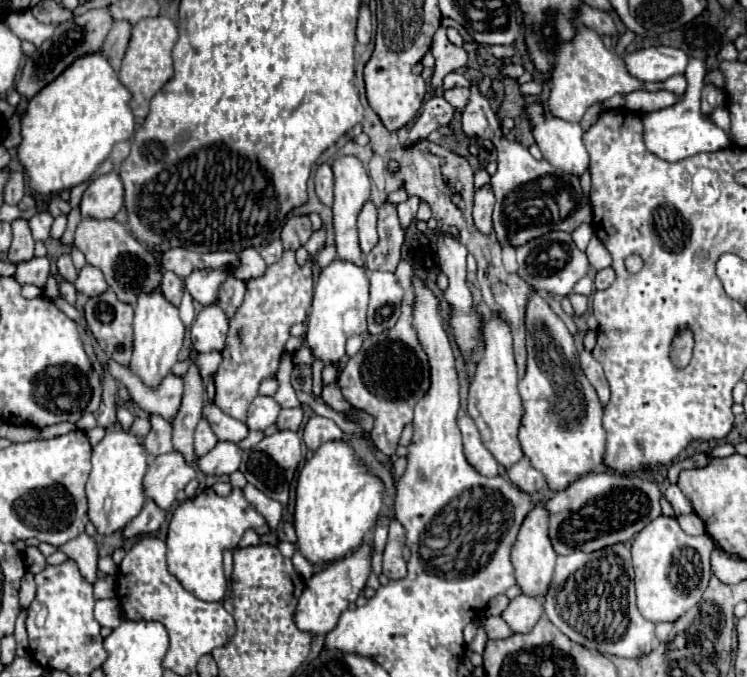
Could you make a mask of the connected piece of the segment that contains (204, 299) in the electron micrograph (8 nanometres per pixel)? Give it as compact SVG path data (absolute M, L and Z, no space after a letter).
M202 269L202 271L194 271L184 283L194 301L198 301L200 305L210 305L210 303L214 303L216 295L218 295L218 287L224 279L226 279L226 271Z

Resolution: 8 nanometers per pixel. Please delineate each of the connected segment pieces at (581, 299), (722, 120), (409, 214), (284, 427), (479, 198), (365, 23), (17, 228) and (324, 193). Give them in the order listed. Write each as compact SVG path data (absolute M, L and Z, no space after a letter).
M572 293L572 295L568 295L568 297L570 297L570 301L572 301L574 313L576 313L576 315L584 315L584 313L586 313L586 307L588 307L588 297L586 297L586 295L576 295L576 293Z
M718 107L714 113L712 113L712 121L724 131L728 133L728 139L730 139L730 113L726 107Z
M410 197L408 203L400 203L400 205L398 205L398 217L400 217L400 223L402 223L402 229L405 235L407 234L408 225L414 223L416 209L418 209L418 201L416 201L414 197Z
M300 407L298 409L282 409L280 415L278 415L278 431L298 431L300 427Z
M484 185L474 197L474 213L472 213L474 225L482 235L492 233L492 207L494 207L492 193L488 191L488 185Z
M360 5L360 17L358 17L358 27L356 27L356 37L360 43L368 43L372 37L371 12L368 5Z
M16 219L16 221L12 221L12 229L14 229L14 239L8 249L8 259L16 265L30 261L34 257L34 239L32 239L28 221Z
M322 163L316 171L316 177L314 177L314 183L316 183L316 195L318 199L326 205L326 207L332 207L332 187L334 187L334 179L332 179L332 169L328 163Z

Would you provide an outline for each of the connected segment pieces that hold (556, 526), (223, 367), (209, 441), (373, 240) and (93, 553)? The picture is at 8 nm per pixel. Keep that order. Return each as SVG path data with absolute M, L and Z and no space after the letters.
M612 471L592 473L578 479L566 491L554 493L546 503L548 537L558 555L570 555L572 549L592 553L614 543L630 541L650 521L662 515L660 489L656 483L642 481L636 475L618 475Z
M284 251L280 263L268 265L264 277L248 281L248 293L244 297L244 303L230 321L230 331L226 339L228 347L222 351L224 361L220 363L220 369L214 377L214 403L226 415L232 415L232 419L246 421L248 405L258 395L260 381L266 377L274 377L278 371L284 343L290 337L290 327L294 323L306 321L312 303L314 271L316 263L312 267L312 259L308 259L308 263L300 267L296 263L294 251Z
M202 417L198 423L194 434L194 452L197 457L205 455L218 443L216 435L208 427L208 421Z
M368 201L358 217L358 235L360 235L360 247L364 255L370 253L370 249L378 243L378 233L376 233L376 207L372 201Z
M86 533L78 535L76 539L60 545L60 547L52 547L48 543L40 543L38 549L44 553L44 557L62 551L66 553L70 559L74 559L78 563L78 569L82 573L82 577L88 583L96 583L96 563L98 563L98 547L96 541L92 537L88 537Z

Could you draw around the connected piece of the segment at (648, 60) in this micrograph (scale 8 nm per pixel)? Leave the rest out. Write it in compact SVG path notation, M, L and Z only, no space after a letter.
M656 45L648 49L640 49L624 57L628 63L630 75L644 81L660 81L672 75L684 73L689 56L681 49Z

